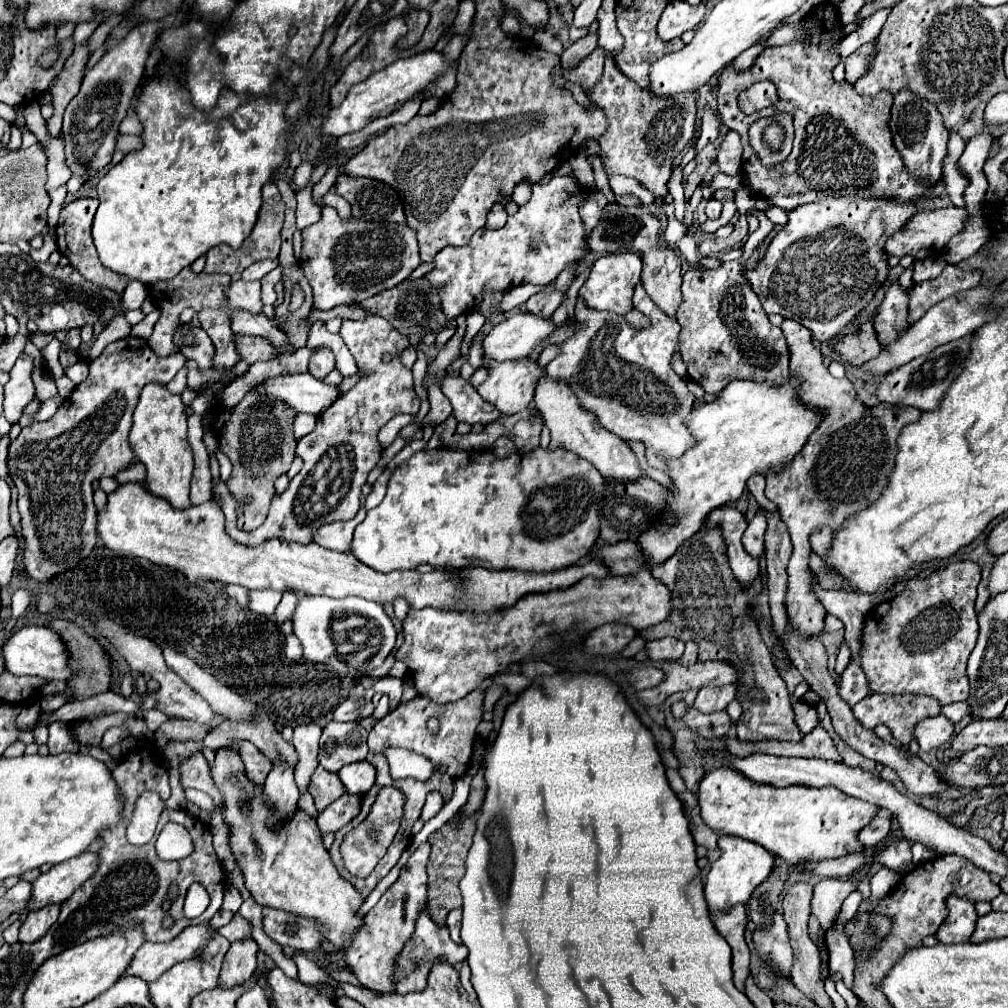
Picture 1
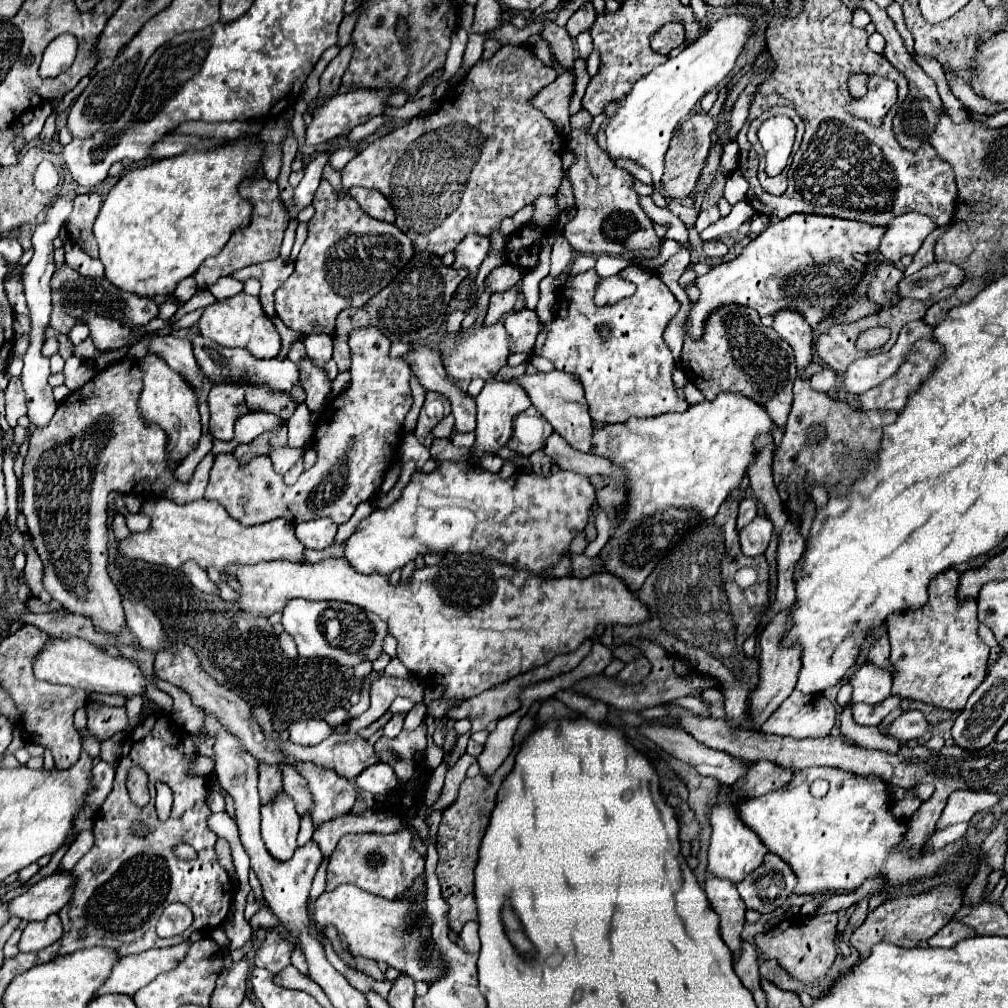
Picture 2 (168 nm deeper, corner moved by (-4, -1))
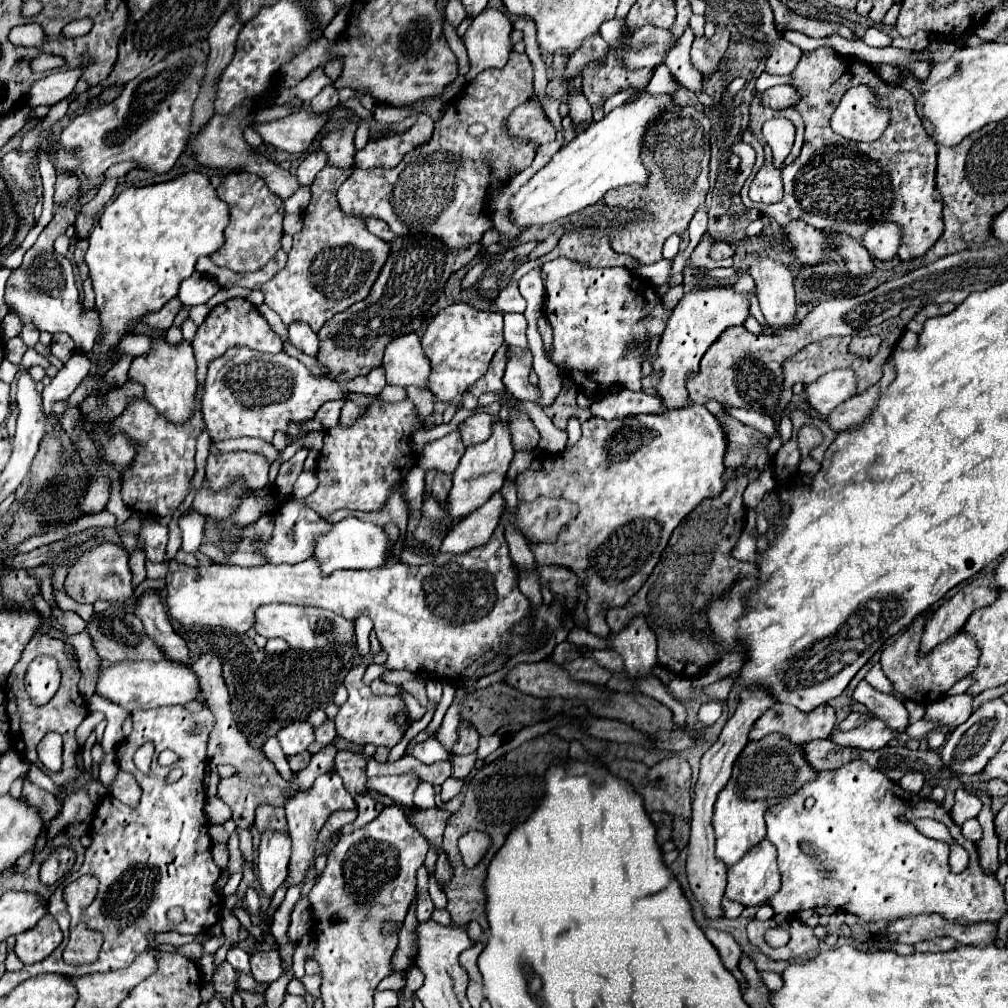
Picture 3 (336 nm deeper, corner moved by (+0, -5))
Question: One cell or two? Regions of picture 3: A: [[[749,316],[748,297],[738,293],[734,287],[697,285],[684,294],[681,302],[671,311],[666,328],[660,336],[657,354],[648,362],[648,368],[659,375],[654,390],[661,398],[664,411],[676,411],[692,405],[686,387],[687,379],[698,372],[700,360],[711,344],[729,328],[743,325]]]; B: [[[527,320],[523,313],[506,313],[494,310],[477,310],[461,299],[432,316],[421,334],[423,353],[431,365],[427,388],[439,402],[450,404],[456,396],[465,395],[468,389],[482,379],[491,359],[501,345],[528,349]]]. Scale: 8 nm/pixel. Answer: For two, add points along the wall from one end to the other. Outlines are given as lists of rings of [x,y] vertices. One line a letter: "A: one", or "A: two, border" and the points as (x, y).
A: one
B: two, border (504, 315), (503, 341), (505, 343)

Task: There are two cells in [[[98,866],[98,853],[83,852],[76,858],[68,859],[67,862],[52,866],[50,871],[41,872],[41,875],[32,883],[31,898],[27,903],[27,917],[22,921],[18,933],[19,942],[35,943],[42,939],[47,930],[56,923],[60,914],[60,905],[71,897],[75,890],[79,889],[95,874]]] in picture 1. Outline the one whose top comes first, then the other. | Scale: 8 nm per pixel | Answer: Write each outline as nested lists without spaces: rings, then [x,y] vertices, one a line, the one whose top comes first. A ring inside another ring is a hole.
[[[83,852],[76,858],[52,866],[50,871],[41,875],[32,883],[31,898],[27,911],[42,910],[51,904],[62,905],[95,874],[98,866],[98,853]]]
[[[56,904],[43,907],[42,910],[28,911],[18,933],[19,942],[35,943],[42,939],[47,930],[56,923],[59,914],[60,905]]]

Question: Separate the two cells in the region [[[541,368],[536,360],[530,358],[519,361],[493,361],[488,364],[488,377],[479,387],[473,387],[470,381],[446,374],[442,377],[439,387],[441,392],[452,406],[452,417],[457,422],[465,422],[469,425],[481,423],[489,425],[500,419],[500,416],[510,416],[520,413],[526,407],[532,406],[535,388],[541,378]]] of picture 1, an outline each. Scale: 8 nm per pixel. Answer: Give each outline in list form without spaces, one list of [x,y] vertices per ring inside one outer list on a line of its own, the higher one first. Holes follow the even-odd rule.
[[[530,358],[519,361],[493,361],[488,364],[488,377],[476,387],[484,401],[499,411],[500,416],[520,413],[532,406],[541,368]]]
[[[446,374],[442,377],[439,387],[443,395],[449,399],[452,417],[455,417],[457,422],[463,421],[469,425],[481,423],[487,426],[500,419],[499,411],[491,402],[484,401],[470,381]]]

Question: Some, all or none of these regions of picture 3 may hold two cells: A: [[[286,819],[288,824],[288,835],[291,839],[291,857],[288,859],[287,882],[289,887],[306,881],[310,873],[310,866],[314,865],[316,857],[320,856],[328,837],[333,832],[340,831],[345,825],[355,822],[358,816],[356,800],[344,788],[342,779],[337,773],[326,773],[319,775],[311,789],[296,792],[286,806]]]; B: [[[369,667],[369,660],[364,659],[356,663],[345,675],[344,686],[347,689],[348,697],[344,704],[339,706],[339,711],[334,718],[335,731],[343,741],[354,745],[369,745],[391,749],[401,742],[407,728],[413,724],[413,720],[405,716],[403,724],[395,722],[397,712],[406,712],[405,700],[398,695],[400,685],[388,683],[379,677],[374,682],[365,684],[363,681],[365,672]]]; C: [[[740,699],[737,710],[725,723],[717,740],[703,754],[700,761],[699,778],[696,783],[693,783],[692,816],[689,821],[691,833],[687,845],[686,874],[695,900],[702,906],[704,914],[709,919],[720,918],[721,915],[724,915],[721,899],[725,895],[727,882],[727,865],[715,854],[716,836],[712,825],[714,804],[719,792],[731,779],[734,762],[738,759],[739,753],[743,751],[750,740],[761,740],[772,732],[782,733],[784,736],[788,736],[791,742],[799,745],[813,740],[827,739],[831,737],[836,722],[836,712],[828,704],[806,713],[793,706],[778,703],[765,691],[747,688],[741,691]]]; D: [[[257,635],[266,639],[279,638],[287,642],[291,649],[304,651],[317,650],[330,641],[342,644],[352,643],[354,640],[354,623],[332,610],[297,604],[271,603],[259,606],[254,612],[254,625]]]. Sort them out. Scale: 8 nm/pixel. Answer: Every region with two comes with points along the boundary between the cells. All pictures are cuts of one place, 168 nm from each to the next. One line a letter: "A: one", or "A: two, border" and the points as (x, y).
A: two, border (356, 807), (338, 809), (325, 821), (318, 832), (314, 845), (314, 854), (316, 856)
B: two, border (369, 684), (370, 689), (377, 695), (397, 695)
C: two, border (778, 703), (771, 705), (752, 724), (748, 731), (749, 740)
D: one

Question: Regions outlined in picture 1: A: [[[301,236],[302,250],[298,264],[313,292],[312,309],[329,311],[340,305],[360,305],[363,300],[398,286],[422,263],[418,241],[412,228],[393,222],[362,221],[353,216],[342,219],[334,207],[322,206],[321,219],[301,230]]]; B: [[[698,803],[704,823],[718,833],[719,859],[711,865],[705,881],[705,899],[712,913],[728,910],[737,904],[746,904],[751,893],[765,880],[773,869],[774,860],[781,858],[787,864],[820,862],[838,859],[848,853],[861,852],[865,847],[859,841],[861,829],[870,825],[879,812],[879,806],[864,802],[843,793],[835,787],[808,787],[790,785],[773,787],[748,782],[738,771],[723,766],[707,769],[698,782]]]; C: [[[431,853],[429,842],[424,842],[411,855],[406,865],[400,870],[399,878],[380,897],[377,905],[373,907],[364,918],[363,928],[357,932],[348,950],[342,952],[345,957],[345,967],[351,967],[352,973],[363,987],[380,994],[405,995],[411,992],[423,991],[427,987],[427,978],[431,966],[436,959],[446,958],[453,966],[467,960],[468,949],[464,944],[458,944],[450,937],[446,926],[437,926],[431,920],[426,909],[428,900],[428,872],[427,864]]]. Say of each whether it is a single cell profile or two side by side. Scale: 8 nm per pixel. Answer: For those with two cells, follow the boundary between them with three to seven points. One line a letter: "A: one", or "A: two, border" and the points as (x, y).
A: one
B: two, border (718, 834), (734, 834), (761, 844), (775, 858)
C: two, border (425, 908), (420, 911), (415, 919), (414, 930), (395, 960), (393, 976), (396, 993)

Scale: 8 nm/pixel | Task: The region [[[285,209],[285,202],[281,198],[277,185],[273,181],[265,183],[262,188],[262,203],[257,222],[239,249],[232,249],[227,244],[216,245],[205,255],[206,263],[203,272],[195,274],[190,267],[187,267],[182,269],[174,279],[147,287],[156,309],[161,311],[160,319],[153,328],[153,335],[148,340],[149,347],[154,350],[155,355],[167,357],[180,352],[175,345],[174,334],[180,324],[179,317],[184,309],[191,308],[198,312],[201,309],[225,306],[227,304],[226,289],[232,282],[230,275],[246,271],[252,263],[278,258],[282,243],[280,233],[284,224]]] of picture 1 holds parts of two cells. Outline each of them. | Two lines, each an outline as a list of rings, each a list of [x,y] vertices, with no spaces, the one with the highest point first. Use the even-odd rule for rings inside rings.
[[[273,181],[265,183],[262,188],[262,203],[261,208],[259,208],[258,219],[251,234],[245,238],[239,249],[232,249],[227,244],[216,245],[216,247],[211,248],[205,255],[206,263],[203,273],[228,274],[230,276],[237,272],[246,271],[252,263],[278,258],[282,243],[280,233],[284,224],[285,209],[285,202],[281,198],[277,185]]]
[[[190,267],[184,268],[174,279],[162,281],[148,286],[148,294],[156,309],[161,311],[160,319],[153,328],[153,335],[148,340],[149,347],[154,350],[155,355],[167,357],[177,354],[180,349],[175,345],[174,334],[180,324],[181,312],[186,308],[194,309],[195,312],[206,308],[218,308],[227,304],[226,289],[232,280],[228,274],[206,274],[196,273]]]

